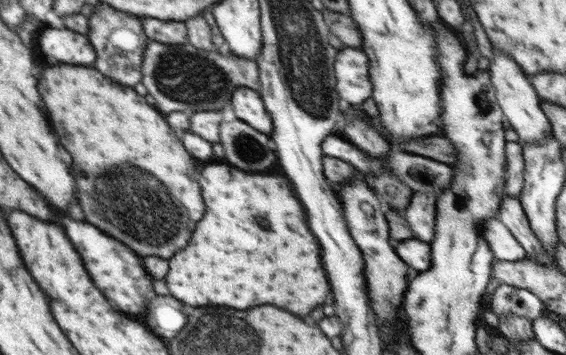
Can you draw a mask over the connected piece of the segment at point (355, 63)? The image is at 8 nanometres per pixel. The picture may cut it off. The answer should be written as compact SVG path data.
M343 46L335 54L335 89L342 105L350 102L354 106L360 106L372 96L369 70L368 57L361 48Z

